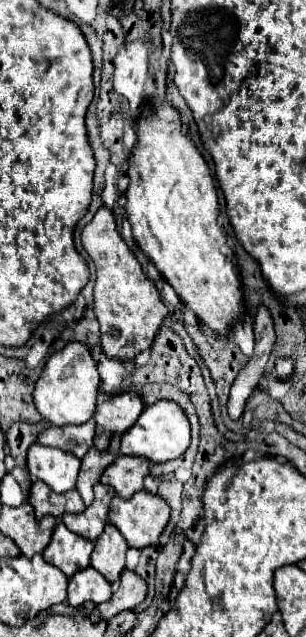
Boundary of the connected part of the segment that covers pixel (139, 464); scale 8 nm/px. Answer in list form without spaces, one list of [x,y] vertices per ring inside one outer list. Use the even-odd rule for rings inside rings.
[[[119,455],[103,473],[103,483],[111,485],[119,497],[131,499],[143,489],[143,479],[149,475],[149,461],[139,457]]]

